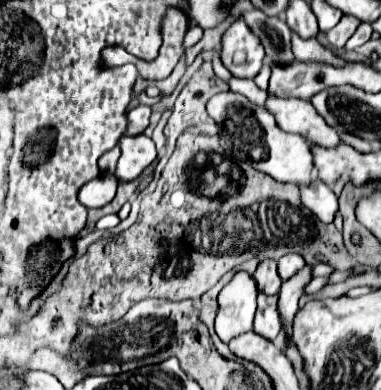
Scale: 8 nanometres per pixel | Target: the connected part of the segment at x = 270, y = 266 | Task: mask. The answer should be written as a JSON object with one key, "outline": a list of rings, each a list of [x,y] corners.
{"outline":[[[260,258],[256,272],[254,272],[254,280],[258,284],[258,290],[262,290],[264,294],[278,294],[282,286],[282,278],[278,276],[276,260]]]}

